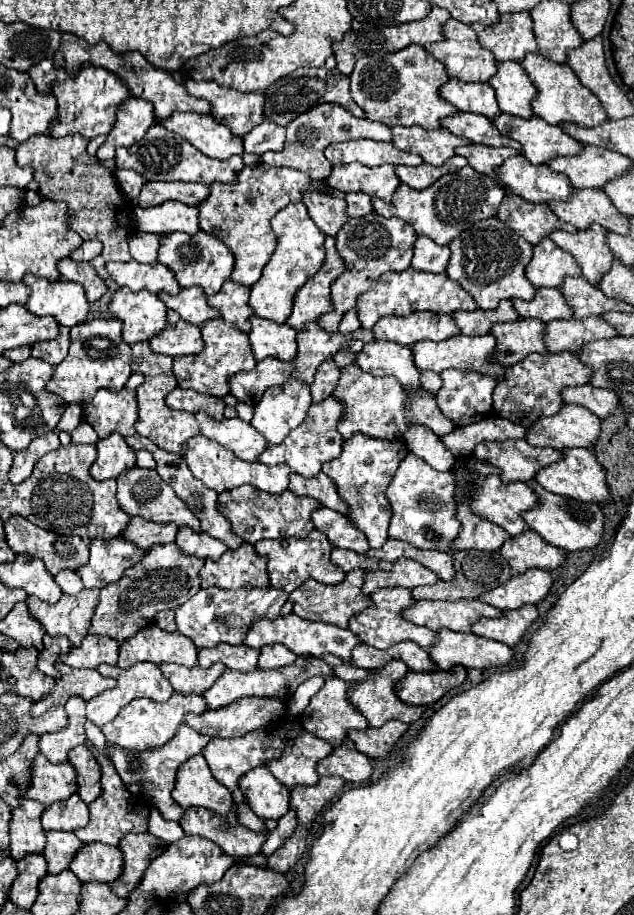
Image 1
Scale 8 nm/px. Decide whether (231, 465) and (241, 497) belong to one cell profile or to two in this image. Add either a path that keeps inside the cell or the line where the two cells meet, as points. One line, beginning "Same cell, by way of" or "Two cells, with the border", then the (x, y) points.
Two cells, with the border (218, 493), (230, 491), (230, 489), (243, 487), (244, 485), (251, 485), (260, 491), (268, 492), (268, 495), (283, 494), (283, 492), (289, 489)

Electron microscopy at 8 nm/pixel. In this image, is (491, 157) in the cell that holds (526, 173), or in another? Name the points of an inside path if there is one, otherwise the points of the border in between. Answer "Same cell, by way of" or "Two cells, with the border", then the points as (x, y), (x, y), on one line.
Two cells, with the border (512, 195), (512, 192), (508, 191), (508, 187), (499, 178), (497, 170), (503, 165), (505, 160), (518, 156), (520, 153)

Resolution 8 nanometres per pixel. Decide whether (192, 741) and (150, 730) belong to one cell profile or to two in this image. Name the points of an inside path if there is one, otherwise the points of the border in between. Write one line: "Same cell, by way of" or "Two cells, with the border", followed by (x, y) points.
Two cells, with the border (106, 745), (121, 747), (124, 748), (124, 751), (142, 752), (156, 750), (162, 748), (169, 740), (172, 740), (184, 723)

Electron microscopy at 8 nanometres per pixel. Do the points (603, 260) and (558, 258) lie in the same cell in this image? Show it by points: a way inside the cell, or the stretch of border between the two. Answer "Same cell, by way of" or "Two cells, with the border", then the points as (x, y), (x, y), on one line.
Two cells, with the border (550, 237), (555, 244), (558, 244), (563, 250), (570, 252), (575, 257), (577, 264), (581, 267), (582, 277)

